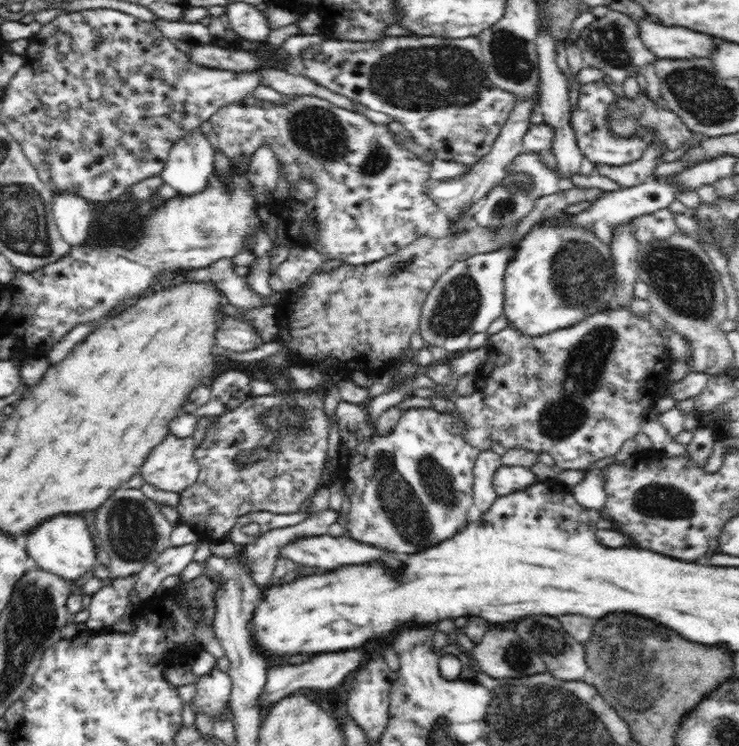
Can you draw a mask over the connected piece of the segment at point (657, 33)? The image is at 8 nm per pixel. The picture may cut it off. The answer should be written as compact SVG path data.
M646 17L634 18L640 29L640 41L652 50L656 60L707 58L718 44L716 37L683 27L668 27Z

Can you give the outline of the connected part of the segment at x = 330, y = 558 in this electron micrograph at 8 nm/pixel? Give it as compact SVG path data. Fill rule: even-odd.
M328 534L306 536L306 538L298 538L294 542L288 542L282 548L280 558L290 559L299 566L313 566L314 568L326 569L326 571L342 568L342 566L363 565L371 562L384 563L384 566L396 570L398 566L402 566L406 556L400 553L388 553L380 547L360 543L347 534L342 537L332 537Z

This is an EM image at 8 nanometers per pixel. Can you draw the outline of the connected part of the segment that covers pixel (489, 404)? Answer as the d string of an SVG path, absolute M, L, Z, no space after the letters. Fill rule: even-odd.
M616 307L612 310L606 310L593 316L587 317L570 326L570 328L560 328L544 336L528 336L518 332L513 326L508 326L496 334L489 336L487 344L488 350L488 367L475 376L475 390L469 396L455 395L455 390L449 399L456 403L456 410L459 416L463 418L462 438L480 451L491 450L494 444L500 444L507 450L510 448L524 448L530 452L548 452L555 461L555 465L560 470L578 470L586 473L586 470L608 456L618 454L623 447L624 442L634 440L636 434L641 431L642 422L651 413L650 406L657 400L655 394L656 388L660 386L658 377L665 373L667 366L671 364L671 357L666 351L667 339L662 338L656 333L656 329L648 319L642 319L632 314L631 310Z

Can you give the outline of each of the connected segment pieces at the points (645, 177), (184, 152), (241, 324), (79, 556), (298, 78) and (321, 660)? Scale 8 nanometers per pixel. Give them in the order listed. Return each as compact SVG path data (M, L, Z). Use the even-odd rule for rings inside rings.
M660 143L652 144L643 151L643 155L637 162L625 166L596 165L595 173L620 184L621 188L632 188L647 182L654 177L656 167L662 163L660 156L666 152L666 148L660 147Z
M196 128L170 148L161 178L179 196L192 196L206 190L214 172L214 149Z
M230 315L222 317L215 332L215 346L228 351L246 352L263 343L260 335L246 321Z
M59 515L46 520L28 535L22 537L26 542L28 555L46 573L70 581L72 584L81 577L90 576L96 569L96 544L90 534L87 521L80 515Z
M268 69L262 70L262 86L274 88L282 92L282 95L289 97L304 94L305 96L316 96L323 100L328 100L334 106L339 108L355 111L355 102L346 96L335 94L333 91L328 90L325 86L318 85L312 79L306 78L304 75L292 74L289 70L276 70Z
M346 650L338 653L321 653L312 655L312 659L299 665L278 665L270 667L266 674L266 684L264 684L264 692L260 696L260 705L269 708L272 704L282 700L284 696L292 694L292 692L305 691L308 692L322 691L338 686L340 682L346 680L346 676L352 675L367 660L368 652L364 650Z

